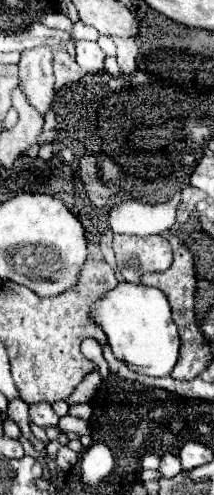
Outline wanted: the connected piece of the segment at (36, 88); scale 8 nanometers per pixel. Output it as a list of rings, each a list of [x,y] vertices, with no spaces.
[[[38,46],[22,52],[20,88],[28,96],[28,102],[38,110],[46,112],[54,98],[54,74],[52,74],[52,50],[50,46]]]

